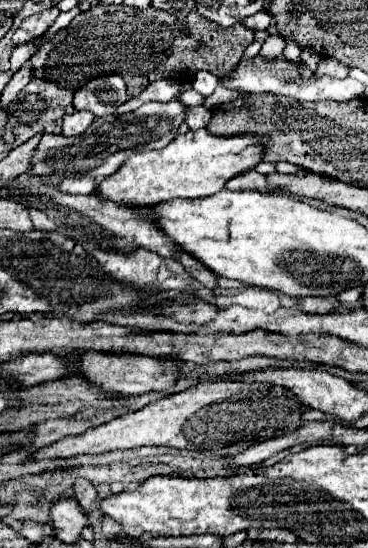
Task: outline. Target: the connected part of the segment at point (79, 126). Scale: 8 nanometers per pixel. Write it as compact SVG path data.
M74 111L72 115L66 115L64 117L64 123L62 123L62 135L82 135L94 121L96 117L88 111Z

